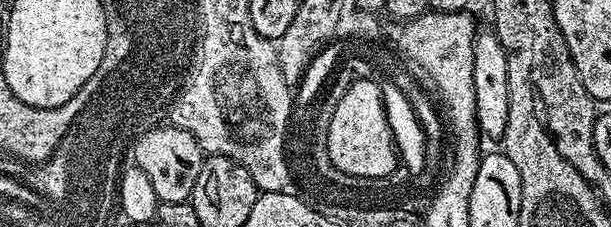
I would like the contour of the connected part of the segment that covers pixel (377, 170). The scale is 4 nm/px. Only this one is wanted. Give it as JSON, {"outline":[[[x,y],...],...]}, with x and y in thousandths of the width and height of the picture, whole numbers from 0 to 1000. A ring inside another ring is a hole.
{"outline":[[[609,348],[579,361],[570,401],[548,432],[540,493],[538,692],[553,753],[617,784],[637,784],[650,758],[648,634],[642,626],[638,542],[632,542],[632,489],[625,471],[625,419],[617,361],[609,361]]]}

